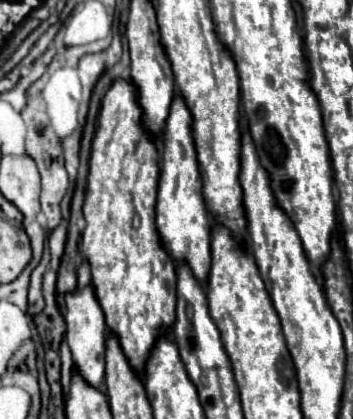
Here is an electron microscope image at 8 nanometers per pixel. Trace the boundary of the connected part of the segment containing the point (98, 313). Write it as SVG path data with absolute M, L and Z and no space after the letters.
M91 285L85 289L77 289L75 293L65 295L67 311L65 311L65 323L67 323L67 333L65 339L69 343L71 355L73 355L73 367L95 385L95 389L103 389L103 379L105 379L105 337L107 337L107 325L103 311L99 307L99 301L95 297L95 291Z

